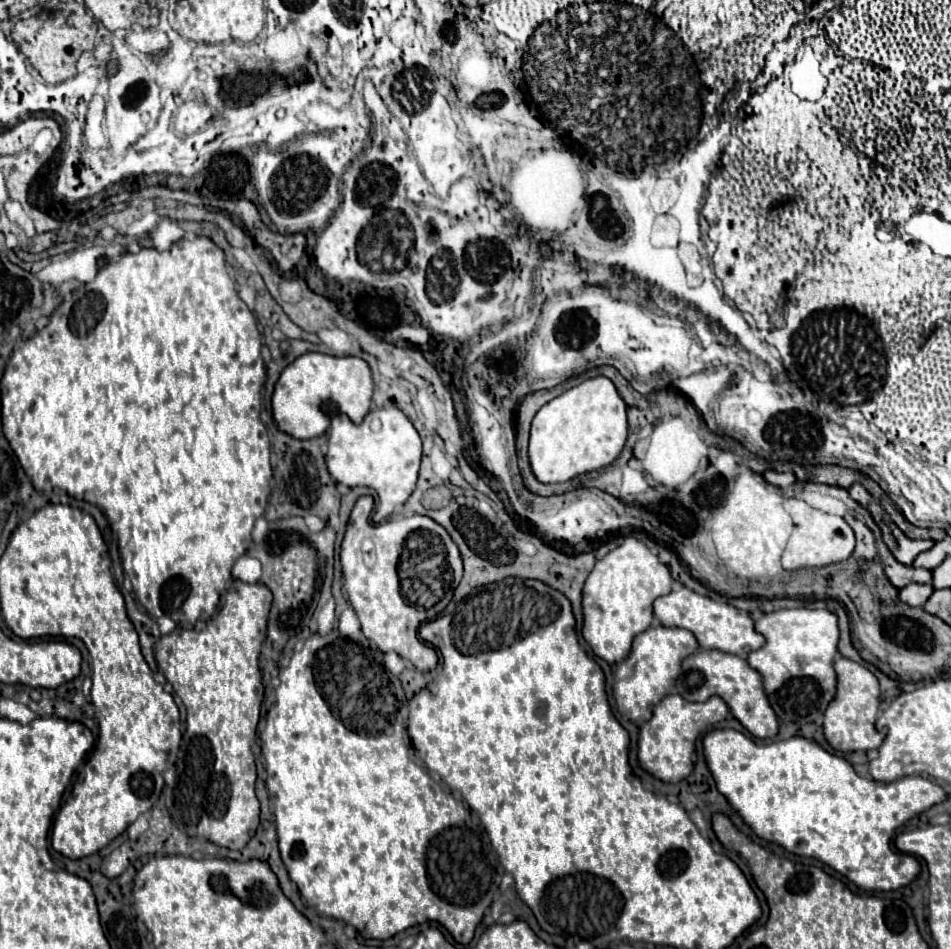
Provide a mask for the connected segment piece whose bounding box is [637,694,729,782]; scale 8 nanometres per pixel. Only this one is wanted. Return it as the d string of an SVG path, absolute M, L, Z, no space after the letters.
M679 694L665 696L655 708L651 720L647 720L639 730L639 750L637 760L643 770L663 782L679 782L687 778L693 770L691 754L695 750L695 740L706 730L709 724L721 722L727 716L729 708L717 696L707 702L687 702Z

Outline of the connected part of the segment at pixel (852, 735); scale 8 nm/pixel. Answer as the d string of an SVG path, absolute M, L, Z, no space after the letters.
M837 656L833 660L837 672L837 694L829 702L823 720L823 734L827 742L837 752L857 752L857 750L875 750L883 742L883 734L875 730L875 718L879 710L879 682L877 678L861 664Z

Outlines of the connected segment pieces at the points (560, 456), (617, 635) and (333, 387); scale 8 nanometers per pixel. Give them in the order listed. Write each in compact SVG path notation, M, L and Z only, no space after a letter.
M595 376L547 402L531 422L529 460L543 484L567 482L579 474L611 464L627 440L627 406L613 382Z
M633 535L603 556L583 584L583 628L581 634L591 650L609 664L619 664L631 650L633 636L647 630L653 620L653 600L673 588L671 572L659 558Z
M307 352L291 362L279 376L271 396L273 420L281 432L293 438L315 438L327 432L331 418L337 414L347 414L353 424L359 424L369 410L371 394L373 378L365 360Z

